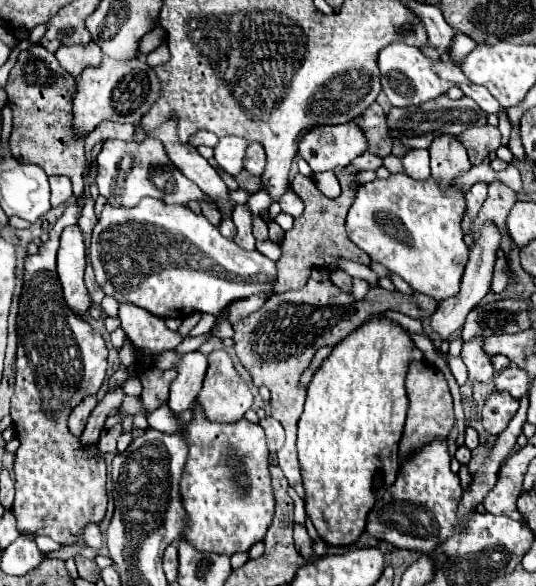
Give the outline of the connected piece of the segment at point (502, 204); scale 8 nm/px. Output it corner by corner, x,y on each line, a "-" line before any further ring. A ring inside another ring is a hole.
498,181
490,183
488,185
488,199
484,201
484,205
482,205
482,209
478,213
478,219
474,221
474,229
470,231
470,235
474,239
478,239
478,229
482,227
482,223
488,221
488,219
494,221
500,227
500,231
502,231
502,251
508,255
508,251
510,251
510,237
504,231
504,223
506,223
506,217
508,217
512,205
516,201
518,201
516,193
512,189
508,189
504,183
498,183

